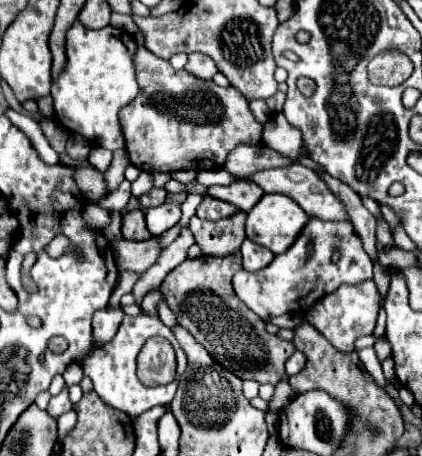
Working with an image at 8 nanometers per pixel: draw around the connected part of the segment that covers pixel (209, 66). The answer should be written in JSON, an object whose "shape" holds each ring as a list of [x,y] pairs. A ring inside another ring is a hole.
{"shape":[[[195,53],[195,57],[189,57],[185,69],[187,69],[191,75],[195,75],[195,77],[199,77],[199,79],[207,79],[207,81],[213,79],[213,75],[217,73],[217,67],[215,67],[213,59],[207,57],[207,55],[203,55],[203,53]]]}

